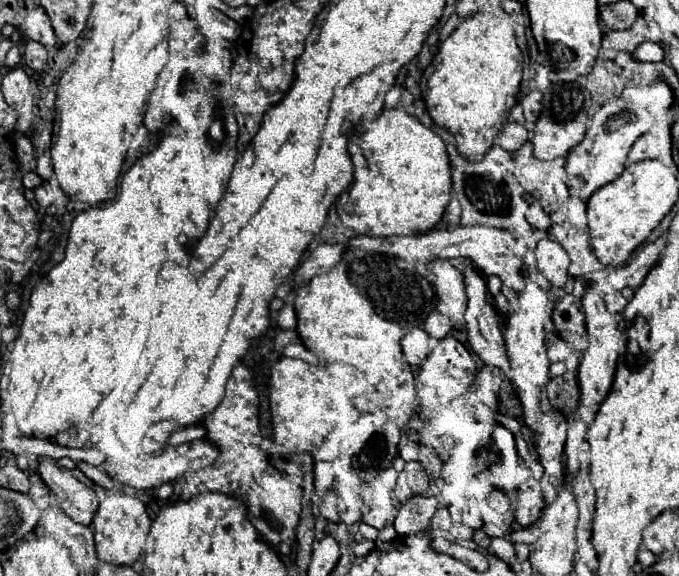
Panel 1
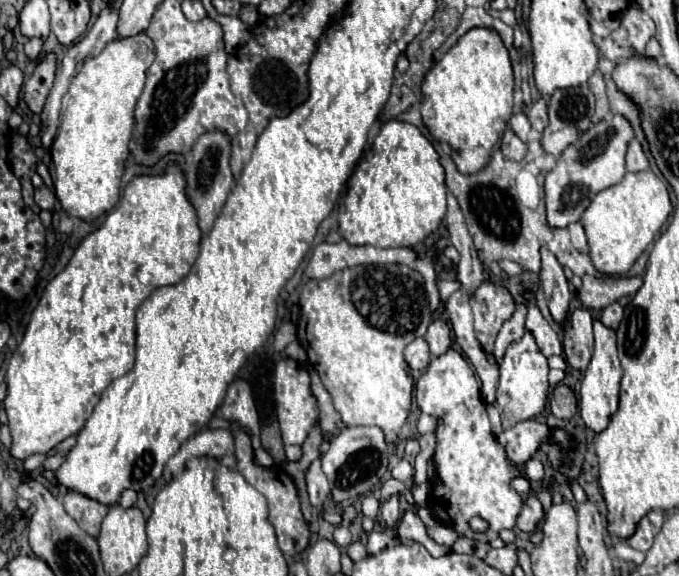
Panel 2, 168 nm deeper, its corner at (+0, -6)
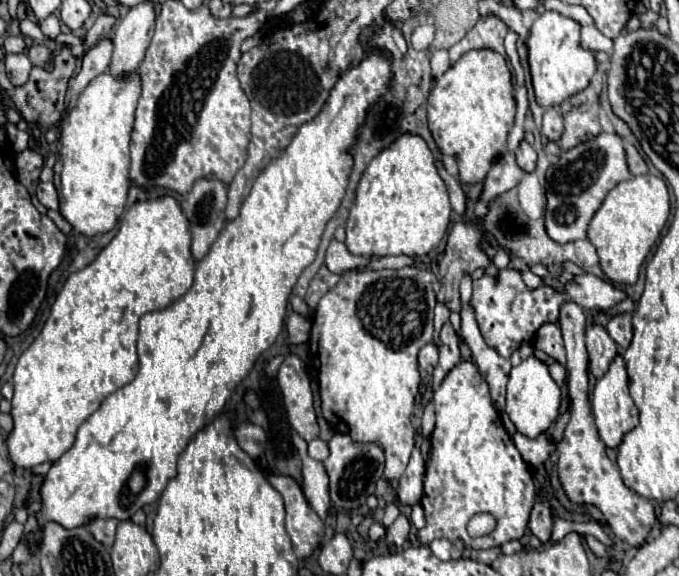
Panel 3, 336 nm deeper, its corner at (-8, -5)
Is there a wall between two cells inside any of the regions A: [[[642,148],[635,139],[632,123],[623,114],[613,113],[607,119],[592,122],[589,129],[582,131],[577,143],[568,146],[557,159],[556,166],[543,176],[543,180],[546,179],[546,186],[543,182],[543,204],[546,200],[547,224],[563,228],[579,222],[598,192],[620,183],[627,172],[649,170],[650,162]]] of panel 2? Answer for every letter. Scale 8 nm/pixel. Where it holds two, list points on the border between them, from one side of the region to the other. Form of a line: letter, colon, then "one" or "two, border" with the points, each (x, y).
A: two, border (634, 139), (627, 146), (624, 157), (627, 171)

